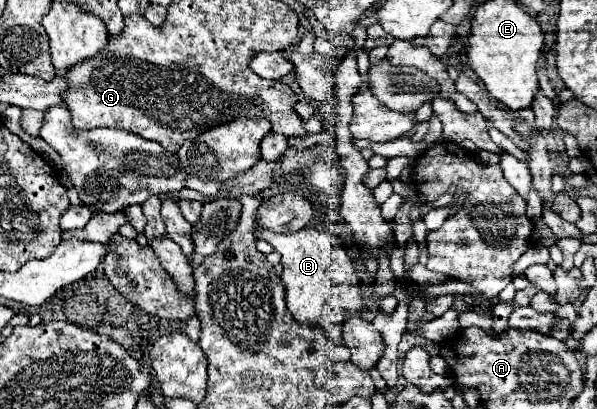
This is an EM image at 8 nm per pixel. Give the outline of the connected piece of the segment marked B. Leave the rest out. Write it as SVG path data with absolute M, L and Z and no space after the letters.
M305 227L291 235L263 230L255 233L255 237L269 241L273 249L281 255L281 279L287 289L285 301L287 309L297 321L329 327L333 323L341 323L347 313L357 313L359 309L363 309L359 277L353 267L353 259L349 257L339 237L315 227Z

